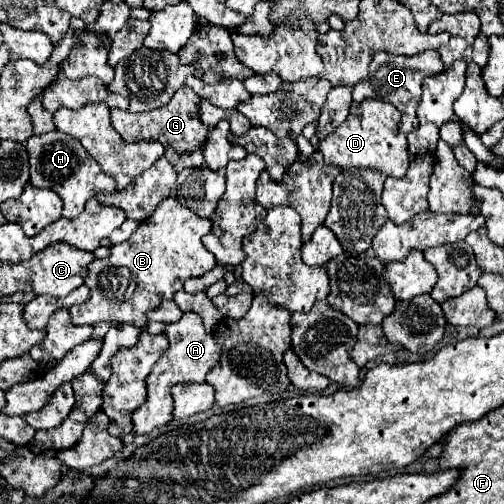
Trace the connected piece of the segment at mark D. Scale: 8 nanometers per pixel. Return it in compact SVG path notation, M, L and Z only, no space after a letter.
M368 99L350 105L346 121L334 129L324 141L320 141L320 151L330 165L348 169L348 167L370 167L388 173L390 177L404 177L408 169L408 141L406 135L398 129L400 113L394 105L378 99Z

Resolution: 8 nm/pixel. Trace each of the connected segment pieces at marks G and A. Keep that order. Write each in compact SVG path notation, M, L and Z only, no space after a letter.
M182 85L168 105L148 111L148 113L130 113L122 109L112 109L112 125L120 133L120 137L128 143L136 141L160 141L164 147L170 147L178 153L192 153L208 141L208 127L198 117L198 103L200 97Z
M184 313L178 323L168 323L162 331L168 337L168 349L160 355L150 375L146 377L148 397L144 405L140 405L132 413L134 433L144 435L154 431L160 425L166 425L172 419L172 395L170 389L176 383L202 383L206 373L220 361L220 345L216 339L204 329L200 317L196 313Z

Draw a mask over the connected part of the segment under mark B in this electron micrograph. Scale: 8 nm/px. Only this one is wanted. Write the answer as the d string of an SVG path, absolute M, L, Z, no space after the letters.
M168 197L164 199L152 217L130 235L128 241L114 245L110 251L110 257L106 259L94 259L92 265L88 265L88 277L84 279L84 285L90 289L90 299L78 307L78 311L70 309L72 321L76 325L96 325L98 321L110 321L110 323L130 323L136 327L146 327L148 319L146 313L156 309L160 301L172 299L178 289L182 289L184 281L188 277L200 277L200 273L210 271L216 265L214 255L202 245L202 237L210 231L212 221L196 217L196 213L188 213L184 205L180 205L178 199Z

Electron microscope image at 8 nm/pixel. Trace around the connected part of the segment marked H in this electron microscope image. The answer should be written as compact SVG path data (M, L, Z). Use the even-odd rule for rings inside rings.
M50 131L44 135L32 135L26 141L28 161L30 161L30 183L34 187L46 187L60 195L64 201L64 217L74 219L84 211L84 205L90 197L100 191L114 191L116 181L112 175L104 173L100 165L88 155L88 151L70 135L60 131Z

